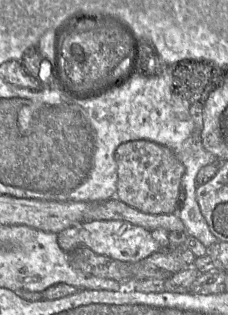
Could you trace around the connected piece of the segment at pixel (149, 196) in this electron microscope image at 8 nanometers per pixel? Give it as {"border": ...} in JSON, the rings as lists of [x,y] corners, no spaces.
{"border":[[[132,140],[120,144],[114,157],[117,164],[115,198],[146,214],[176,213],[185,167],[168,147],[148,140]]]}

